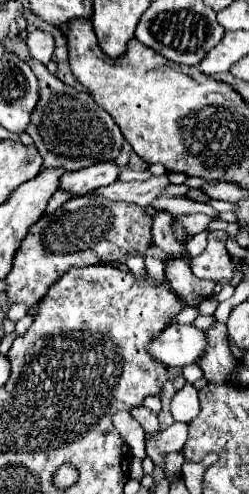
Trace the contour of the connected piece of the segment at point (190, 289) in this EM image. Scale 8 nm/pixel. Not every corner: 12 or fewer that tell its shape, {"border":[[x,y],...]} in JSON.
{"border":[[189,258],[165,259],[173,291],[199,305],[215,287],[190,269]]}

